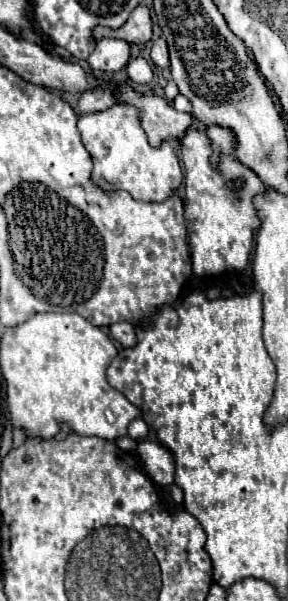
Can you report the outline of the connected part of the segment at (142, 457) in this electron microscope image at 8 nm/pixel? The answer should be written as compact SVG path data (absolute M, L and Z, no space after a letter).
M139 442L137 448L141 468L161 486L169 488L173 484L175 474L175 460L169 448L159 442Z

